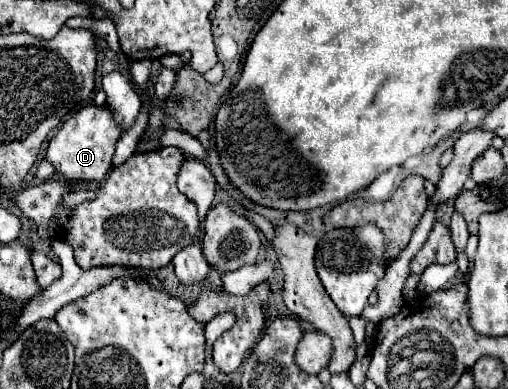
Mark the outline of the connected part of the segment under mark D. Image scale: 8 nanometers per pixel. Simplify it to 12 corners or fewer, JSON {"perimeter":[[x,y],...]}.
{"perimeter":[[83,106],[49,142],[67,180],[103,180],[123,130]]}

